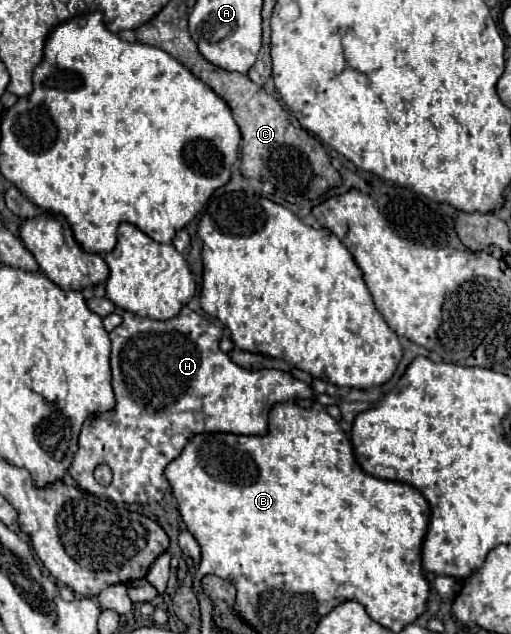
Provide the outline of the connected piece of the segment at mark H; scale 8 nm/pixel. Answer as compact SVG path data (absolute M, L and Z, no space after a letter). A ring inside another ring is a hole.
M188 306L180 310L178 316L172 320L152 320L132 312L124 312L122 324L110 332L112 340L112 388L116 396L116 406L108 412L92 414L82 424L78 450L74 454L72 466L68 474L74 482L94 494L94 496L108 496L114 502L126 504L152 504L160 502L170 488L166 480L166 466L176 460L184 446L196 434L204 432L228 432L228 434L244 434L244 436L264 436L268 434L268 414L274 404L280 402L294 402L294 400L314 400L314 390L288 372L282 370L242 370L220 350L218 342L222 336L222 328L196 312ZM106 464L110 466L114 480L110 486L100 486L94 480L94 468Z

